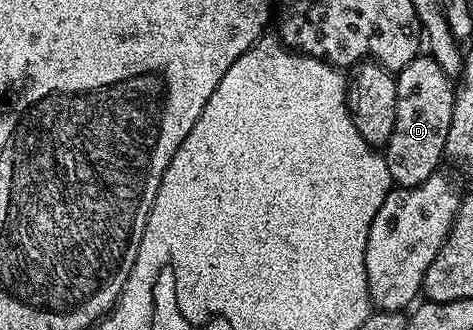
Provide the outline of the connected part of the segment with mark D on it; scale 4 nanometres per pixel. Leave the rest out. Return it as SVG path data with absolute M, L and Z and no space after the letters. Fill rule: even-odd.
M417 57L410 61L396 77L396 116L394 133L382 154L390 169L390 177L397 187L422 185L441 170L440 159L445 158L446 133L450 133L452 106L456 100L454 83L431 57Z

